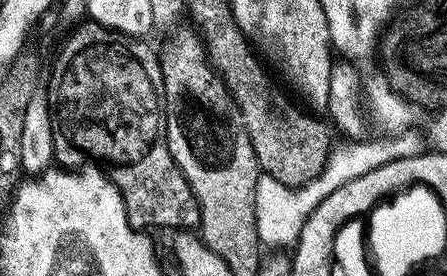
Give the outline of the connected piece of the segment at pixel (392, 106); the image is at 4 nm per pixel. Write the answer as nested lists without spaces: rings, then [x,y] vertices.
[[[378,74],[362,76],[361,79],[361,95],[367,98],[367,107],[371,110],[371,115],[375,118],[375,123],[383,131],[402,131],[397,135],[387,135],[379,139],[371,139],[365,141],[363,139],[351,139],[349,143],[339,142],[332,146],[330,153],[327,155],[326,164],[323,166],[322,173],[313,181],[307,183],[300,188],[290,188],[277,183],[271,175],[262,174],[258,181],[258,189],[255,191],[255,228],[258,230],[260,242],[262,244],[277,245],[279,249],[285,249],[288,245],[292,246],[296,242],[296,236],[302,231],[304,222],[311,215],[313,209],[317,207],[325,199],[329,197],[333,190],[339,189],[346,181],[351,181],[355,177],[361,177],[365,173],[369,173],[372,169],[380,168],[381,165],[389,164],[391,161],[403,160],[405,157],[417,156],[421,153],[421,141],[423,145],[423,135],[415,129],[406,129],[415,123],[415,111],[402,99],[396,88],[389,85],[386,77],[380,77]]]

